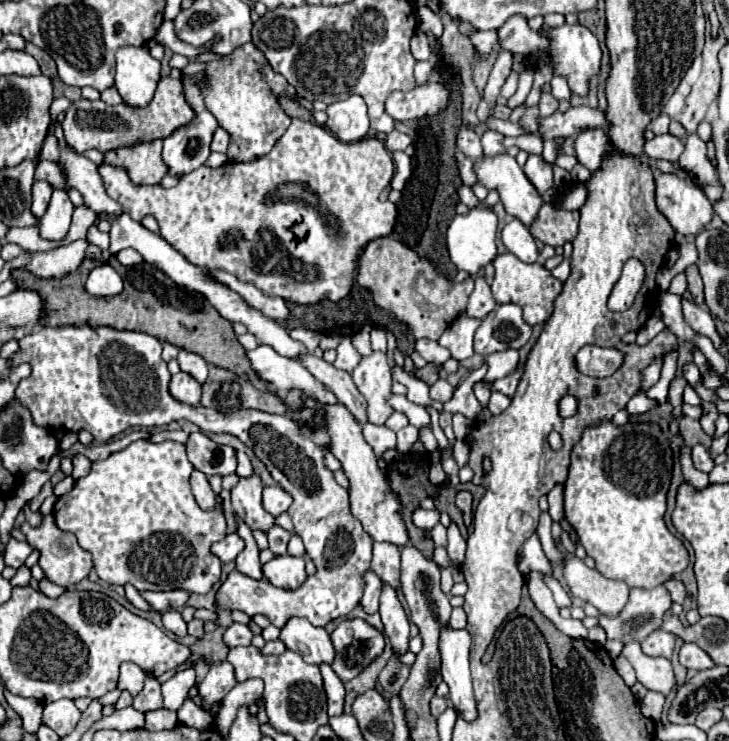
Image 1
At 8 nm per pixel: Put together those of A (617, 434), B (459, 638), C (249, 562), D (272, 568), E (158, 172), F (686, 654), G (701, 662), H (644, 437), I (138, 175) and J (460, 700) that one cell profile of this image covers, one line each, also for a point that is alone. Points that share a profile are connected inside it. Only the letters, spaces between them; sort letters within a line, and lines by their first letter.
A H
B J
C
D
E I
F G

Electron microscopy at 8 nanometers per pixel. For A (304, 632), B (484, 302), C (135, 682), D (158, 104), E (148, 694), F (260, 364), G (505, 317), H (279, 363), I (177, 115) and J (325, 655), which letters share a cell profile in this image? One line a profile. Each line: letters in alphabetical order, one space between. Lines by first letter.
A J
B
C
D I
E
F H
G

